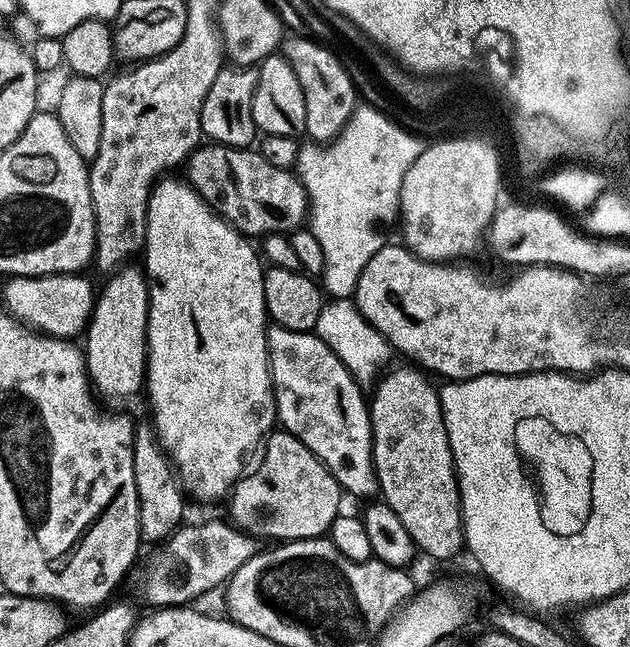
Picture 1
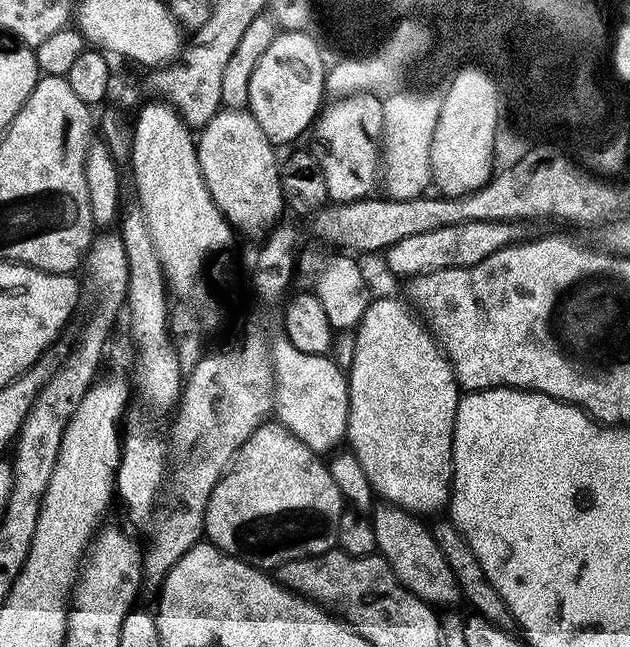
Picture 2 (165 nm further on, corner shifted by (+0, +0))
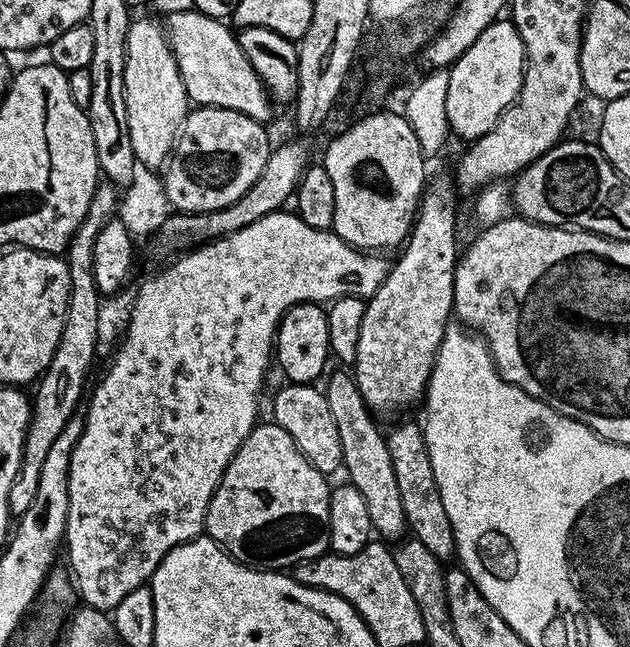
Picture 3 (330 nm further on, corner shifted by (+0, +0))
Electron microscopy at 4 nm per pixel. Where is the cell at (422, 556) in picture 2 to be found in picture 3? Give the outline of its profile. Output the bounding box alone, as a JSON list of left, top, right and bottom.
[324,368,407,541]

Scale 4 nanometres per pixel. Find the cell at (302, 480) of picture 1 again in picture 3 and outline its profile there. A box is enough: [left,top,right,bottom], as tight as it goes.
[204,422,330,566]

